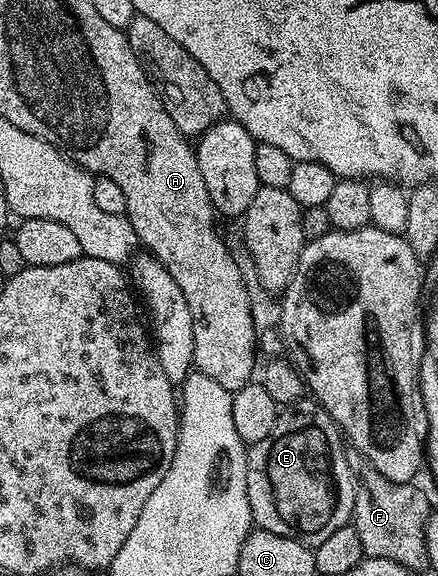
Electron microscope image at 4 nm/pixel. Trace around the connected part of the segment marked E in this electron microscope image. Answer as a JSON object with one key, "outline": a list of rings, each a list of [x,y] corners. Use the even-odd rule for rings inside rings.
{"outline":[[[306,401],[279,409],[272,432],[249,447],[246,491],[250,517],[257,529],[313,548],[351,521],[355,485],[338,425],[317,401]]]}

